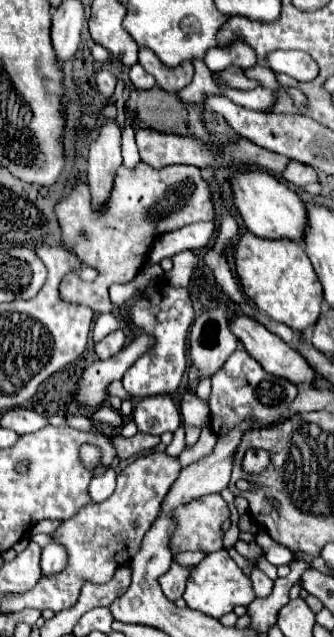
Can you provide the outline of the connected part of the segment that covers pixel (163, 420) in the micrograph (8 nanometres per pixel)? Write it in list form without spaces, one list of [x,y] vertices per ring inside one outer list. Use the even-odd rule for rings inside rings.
[[[147,396],[141,398],[133,410],[133,420],[141,432],[157,434],[175,432],[181,426],[181,416],[171,396]]]

